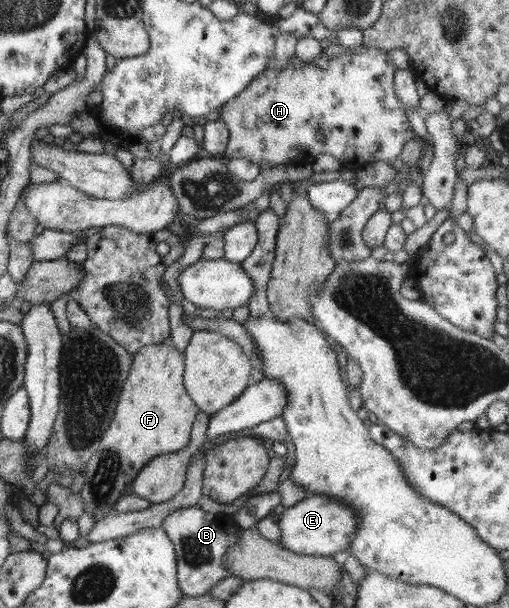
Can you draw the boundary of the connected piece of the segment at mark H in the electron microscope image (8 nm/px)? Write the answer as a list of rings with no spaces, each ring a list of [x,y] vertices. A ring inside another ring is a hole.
[[[365,46],[353,50],[322,49],[311,63],[302,64],[294,57],[282,72],[266,69],[248,83],[244,91],[221,106],[220,119],[229,130],[229,143],[219,158],[227,165],[234,158],[248,159],[261,169],[296,161],[308,167],[320,153],[334,156],[342,167],[353,171],[375,161],[393,162],[402,153],[406,142],[417,139],[395,93],[393,78],[396,71],[390,53]],[[318,128],[324,132],[324,142],[316,136]]]

